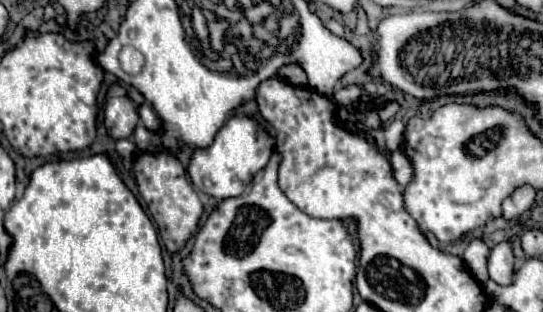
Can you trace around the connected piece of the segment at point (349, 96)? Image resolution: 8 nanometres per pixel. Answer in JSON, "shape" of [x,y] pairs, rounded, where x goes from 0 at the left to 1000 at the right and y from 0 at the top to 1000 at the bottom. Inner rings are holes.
{"shape":[[[624,276],[621,288],[617,288],[617,321],[624,327],[624,333],[654,333],[657,321],[661,321],[661,301],[665,301],[665,288],[661,288],[661,276]]]}

